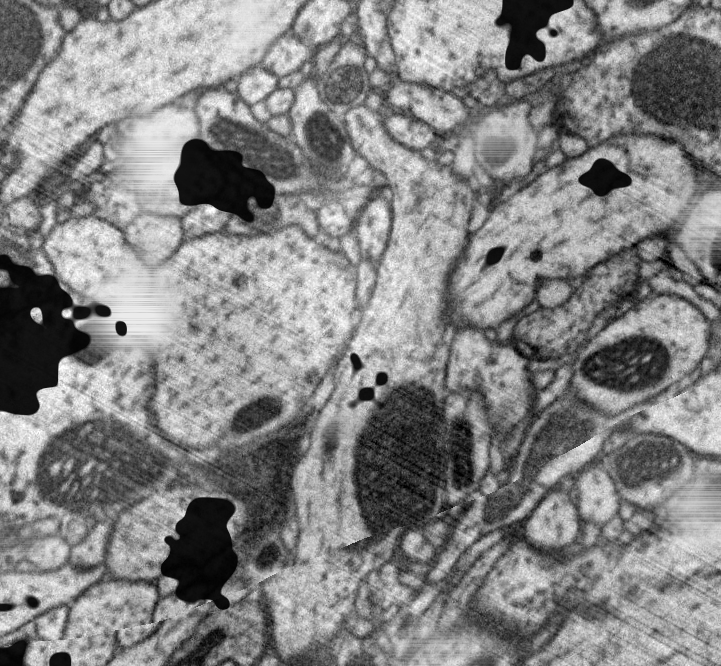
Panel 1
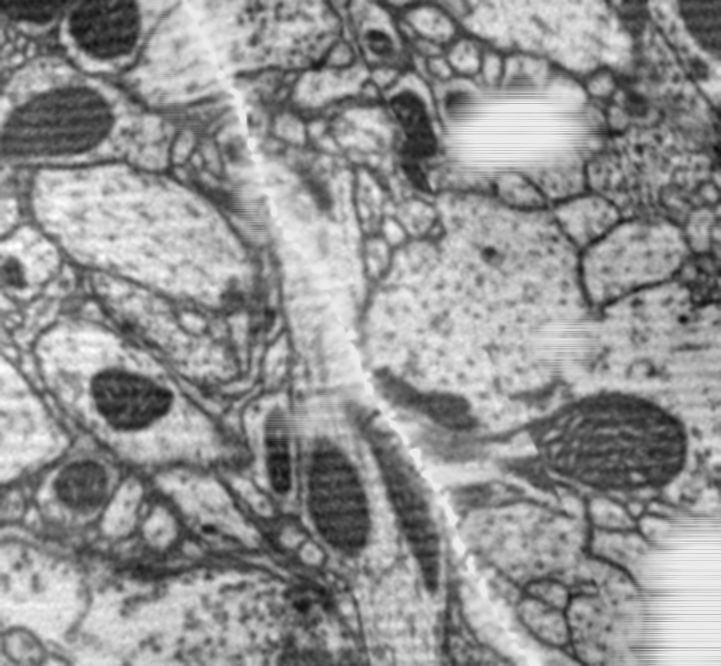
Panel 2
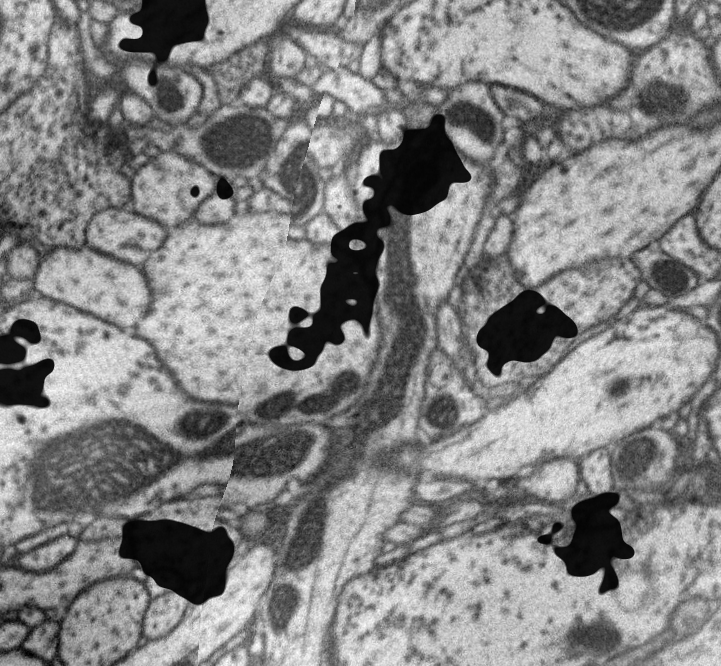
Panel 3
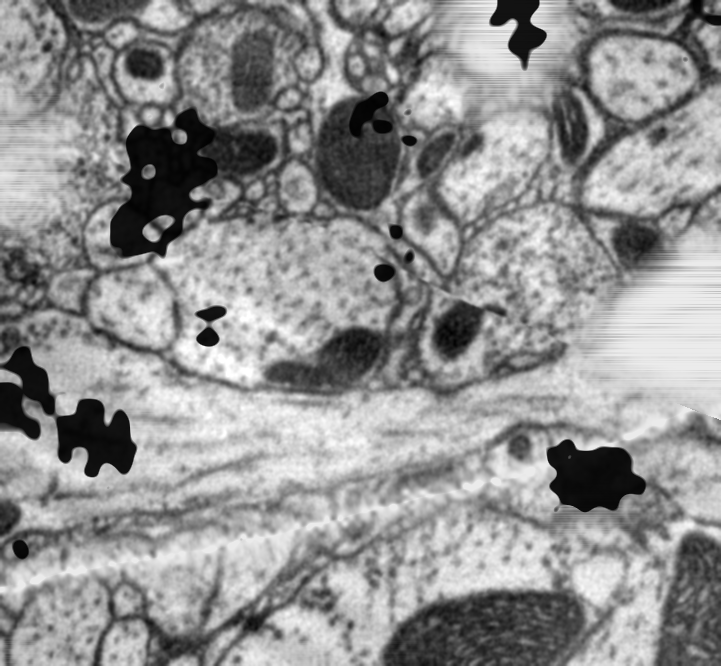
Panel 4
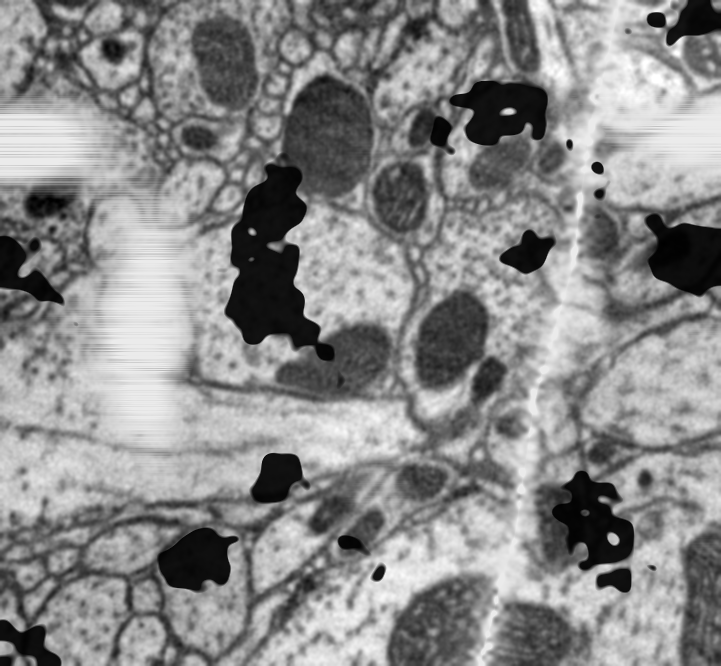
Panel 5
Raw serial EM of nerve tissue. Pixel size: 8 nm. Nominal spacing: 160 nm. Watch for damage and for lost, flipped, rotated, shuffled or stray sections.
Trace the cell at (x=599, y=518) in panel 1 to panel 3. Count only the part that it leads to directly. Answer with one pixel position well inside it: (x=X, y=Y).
(x=595, y=469)

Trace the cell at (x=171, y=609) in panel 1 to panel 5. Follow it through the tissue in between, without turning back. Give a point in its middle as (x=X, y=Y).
(x=141, y=644)

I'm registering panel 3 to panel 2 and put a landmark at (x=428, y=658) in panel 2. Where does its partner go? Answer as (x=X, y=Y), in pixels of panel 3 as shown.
(x=285, y=640)

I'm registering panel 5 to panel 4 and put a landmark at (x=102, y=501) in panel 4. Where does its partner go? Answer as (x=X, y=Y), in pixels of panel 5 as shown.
(x=107, y=498)

